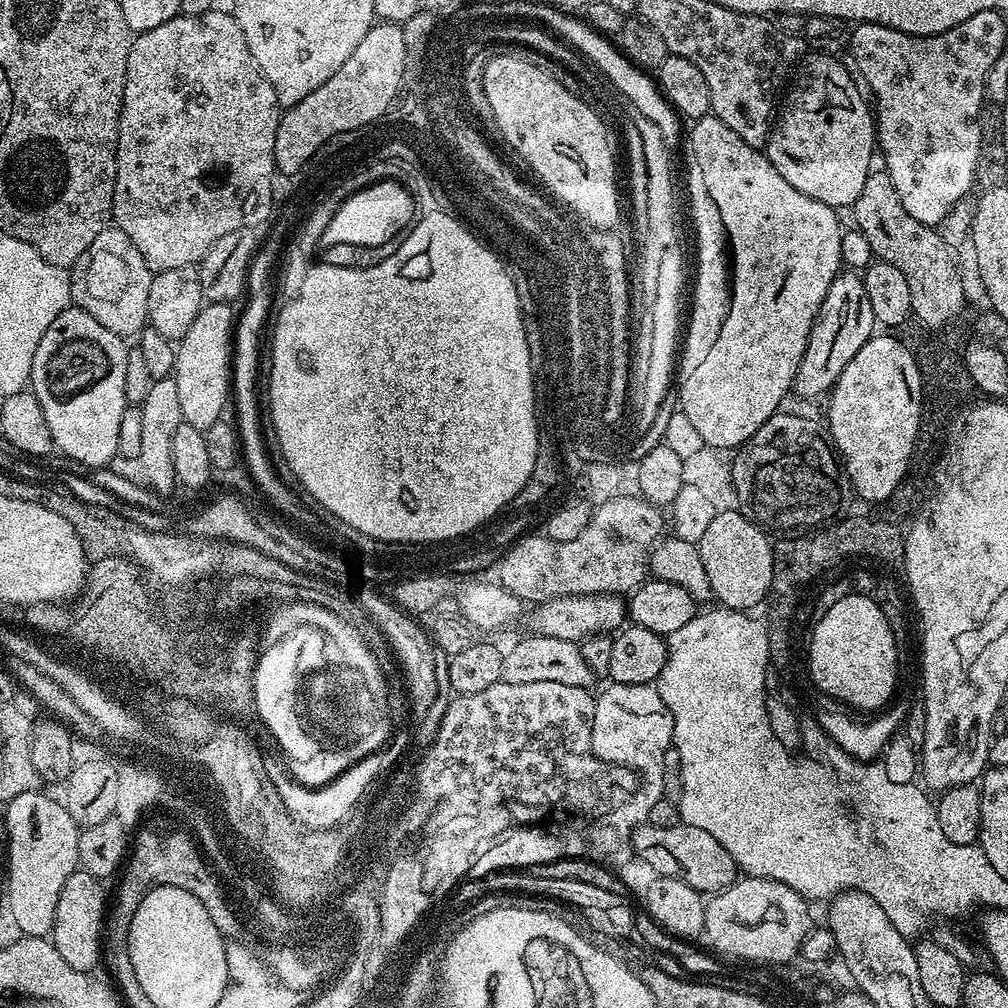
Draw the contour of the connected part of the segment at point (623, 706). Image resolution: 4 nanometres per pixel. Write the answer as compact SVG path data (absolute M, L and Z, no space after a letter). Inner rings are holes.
M609 683L607 687L592 705L594 754L608 764L631 768L644 784L658 786L662 782L662 756L674 744L674 722L666 702L662 702L655 687L646 684Z

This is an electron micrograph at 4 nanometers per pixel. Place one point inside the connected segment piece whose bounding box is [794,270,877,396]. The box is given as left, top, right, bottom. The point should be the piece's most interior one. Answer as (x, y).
(844, 322)

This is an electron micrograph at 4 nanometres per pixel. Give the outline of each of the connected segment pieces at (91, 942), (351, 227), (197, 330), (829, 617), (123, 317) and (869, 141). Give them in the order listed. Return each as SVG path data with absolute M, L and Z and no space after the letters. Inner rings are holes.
M77 870L70 874L60 896L60 910L56 913L56 924L50 933L58 954L74 966L74 970L91 973L92 967L102 960L102 937L105 935L106 905L104 906L105 885L90 873Z
M381 180L355 192L341 204L324 230L320 242L328 247L335 244L378 245L409 227L415 213L416 205L407 187L396 180Z
M209 304L194 318L190 330L176 344L176 371L174 379L178 386L178 406L182 406L183 423L194 426L200 432L207 432L214 422L225 415L224 407L229 407L232 392L232 354L234 351L234 310L232 304Z
M856 599L854 602L836 604L835 610L826 610L813 629L808 646L808 665L814 674L811 683L820 687L826 695L849 704L844 705L849 709L861 708L864 714L883 709L893 699L892 691L896 688L896 636L892 632L895 632L893 625L884 621L882 613L876 612L873 604Z
M109 226L90 242L90 246L70 269L75 307L90 314L106 330L121 338L135 337L148 324L148 299L153 273L146 266L138 246L126 238L121 228Z
M809 51L795 69L790 87L783 93L778 115L768 134L766 155L774 170L778 170L794 190L829 204L831 208L843 210L862 194L862 186L866 186L868 173L874 168L872 151L875 153L877 148L876 122L869 101L858 94L850 74L839 65L837 57Z

